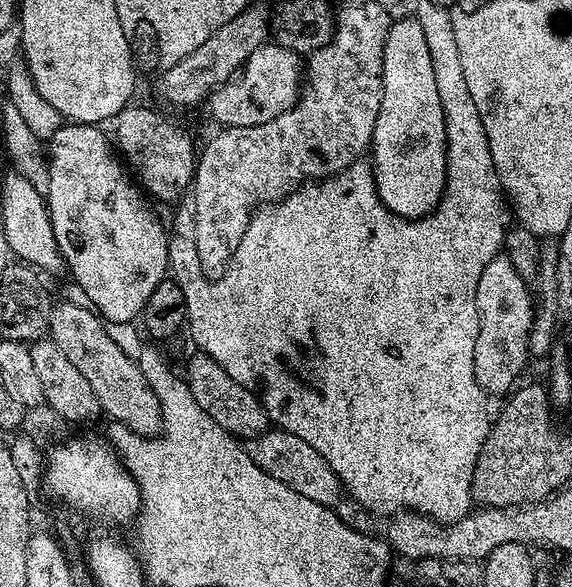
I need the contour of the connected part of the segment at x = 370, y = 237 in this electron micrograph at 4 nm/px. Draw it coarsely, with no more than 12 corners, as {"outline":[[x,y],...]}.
{"outline":[[454,31],[448,176],[253,214],[186,331],[361,508],[473,510],[510,204]]}

